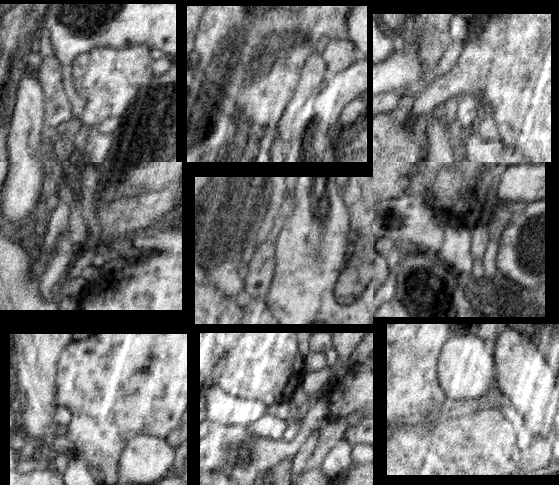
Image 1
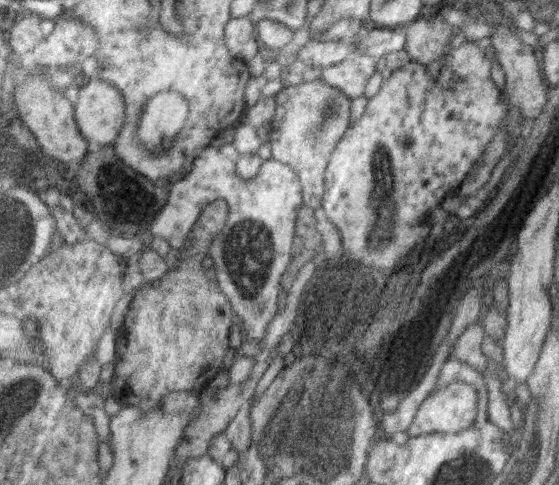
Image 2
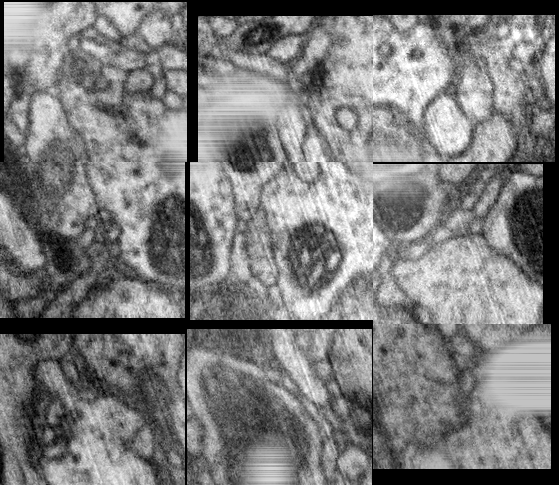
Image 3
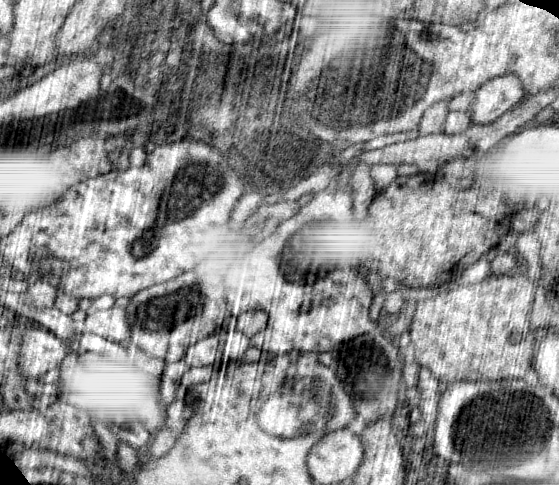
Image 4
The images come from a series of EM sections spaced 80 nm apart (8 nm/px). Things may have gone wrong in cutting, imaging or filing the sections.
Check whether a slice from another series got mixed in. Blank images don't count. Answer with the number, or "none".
none

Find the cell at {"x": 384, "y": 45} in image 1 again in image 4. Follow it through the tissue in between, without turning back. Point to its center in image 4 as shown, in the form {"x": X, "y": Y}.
{"x": 499, "y": 96}

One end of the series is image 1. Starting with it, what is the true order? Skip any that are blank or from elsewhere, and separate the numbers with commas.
1, 2, 4, 3

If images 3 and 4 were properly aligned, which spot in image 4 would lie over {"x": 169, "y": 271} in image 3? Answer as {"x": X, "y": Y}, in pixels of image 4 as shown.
{"x": 207, "y": 158}

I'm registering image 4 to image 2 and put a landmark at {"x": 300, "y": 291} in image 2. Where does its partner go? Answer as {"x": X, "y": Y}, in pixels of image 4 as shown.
{"x": 293, "y": 191}

